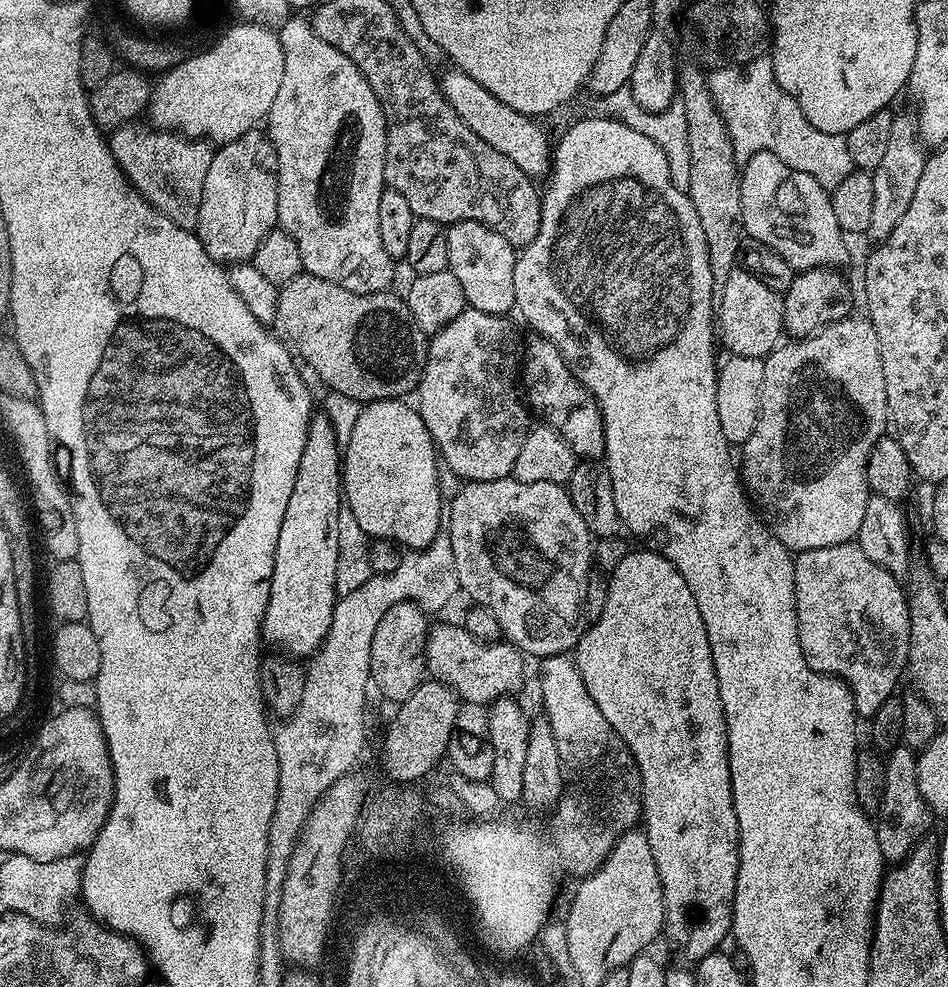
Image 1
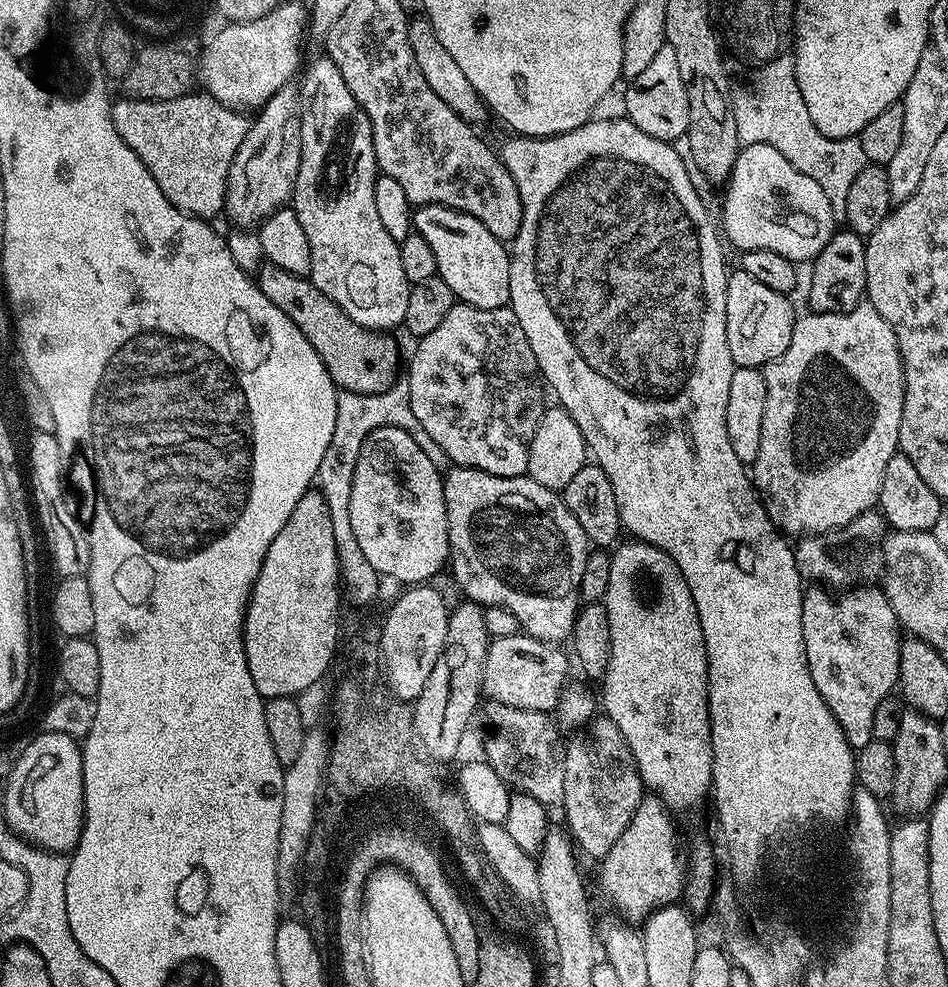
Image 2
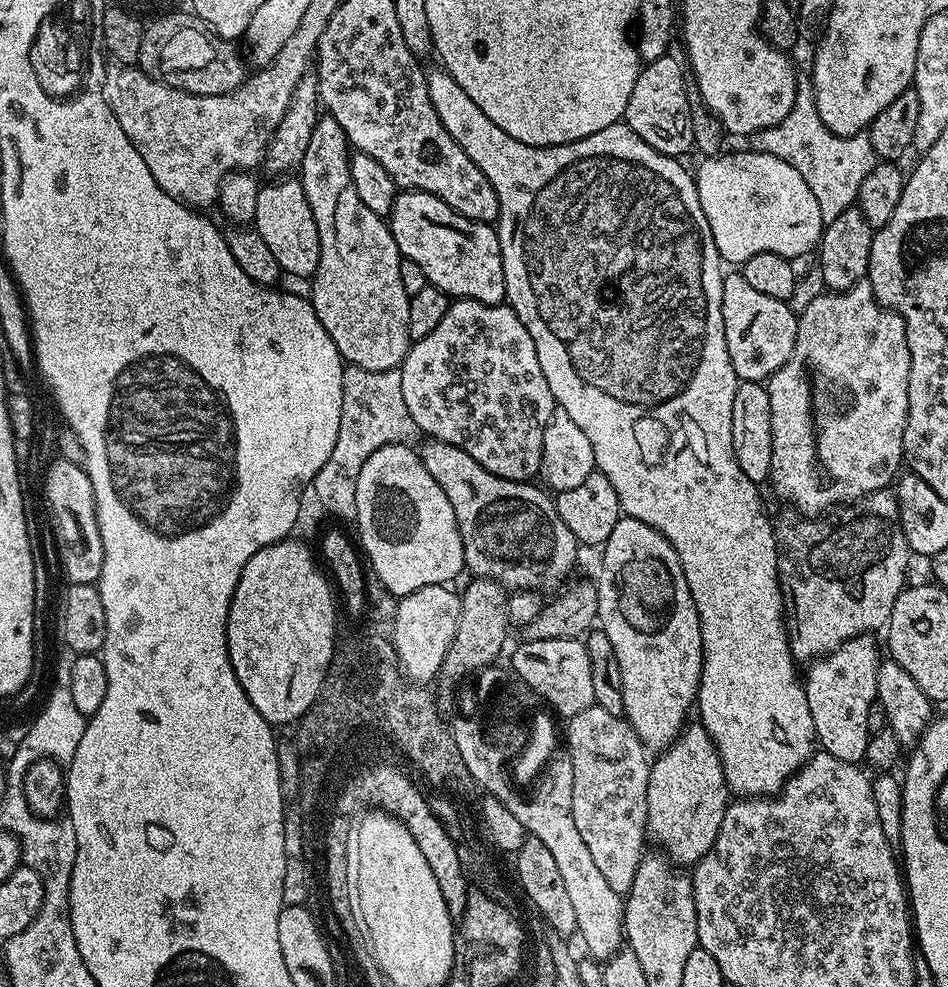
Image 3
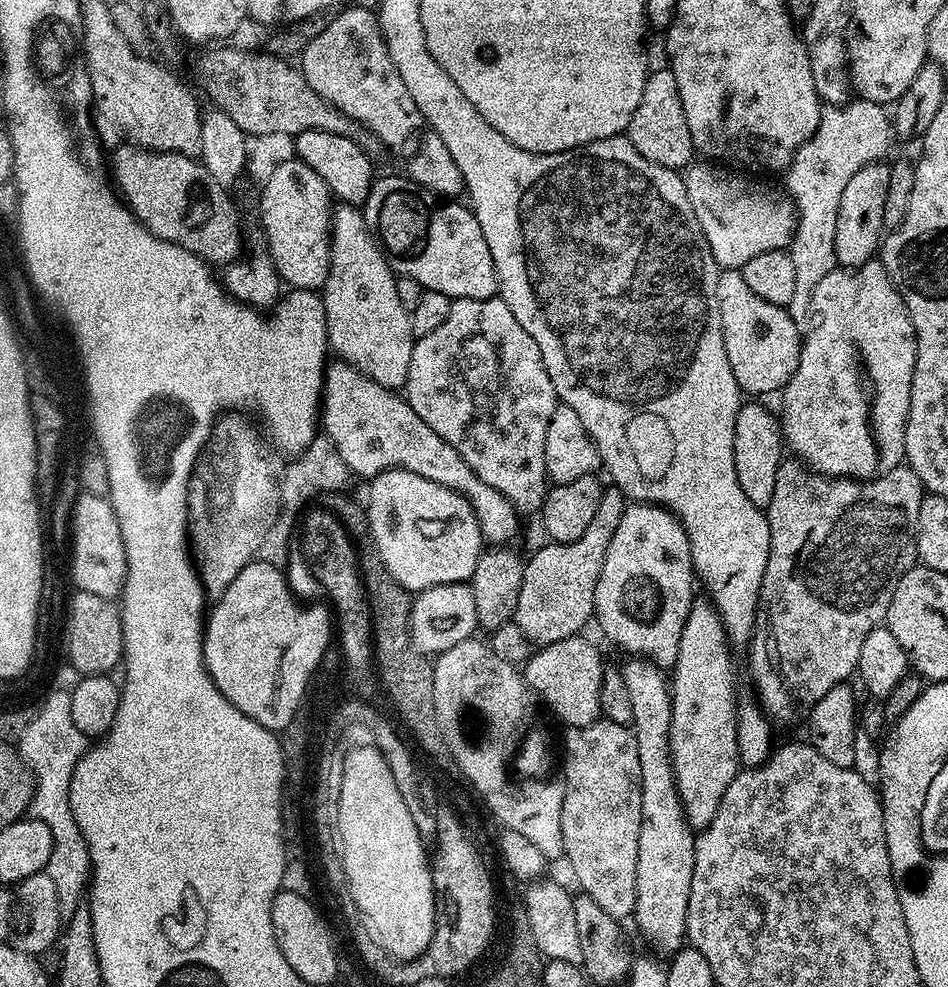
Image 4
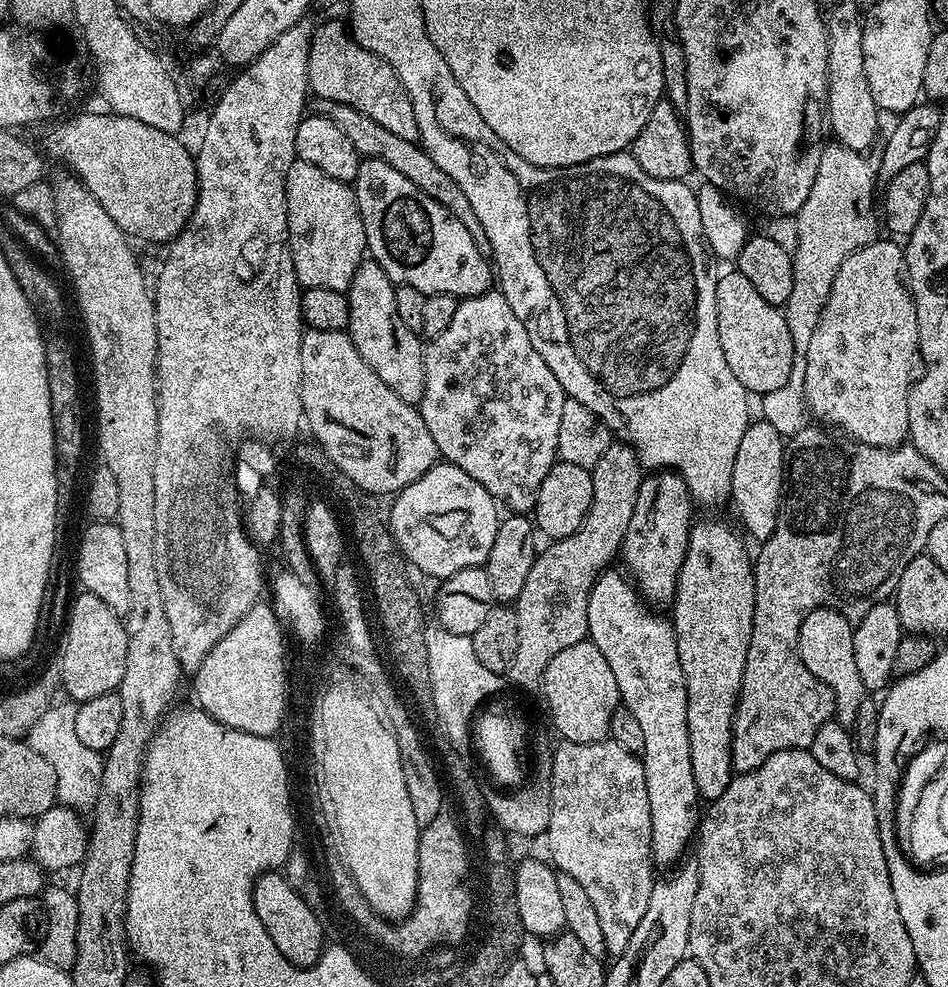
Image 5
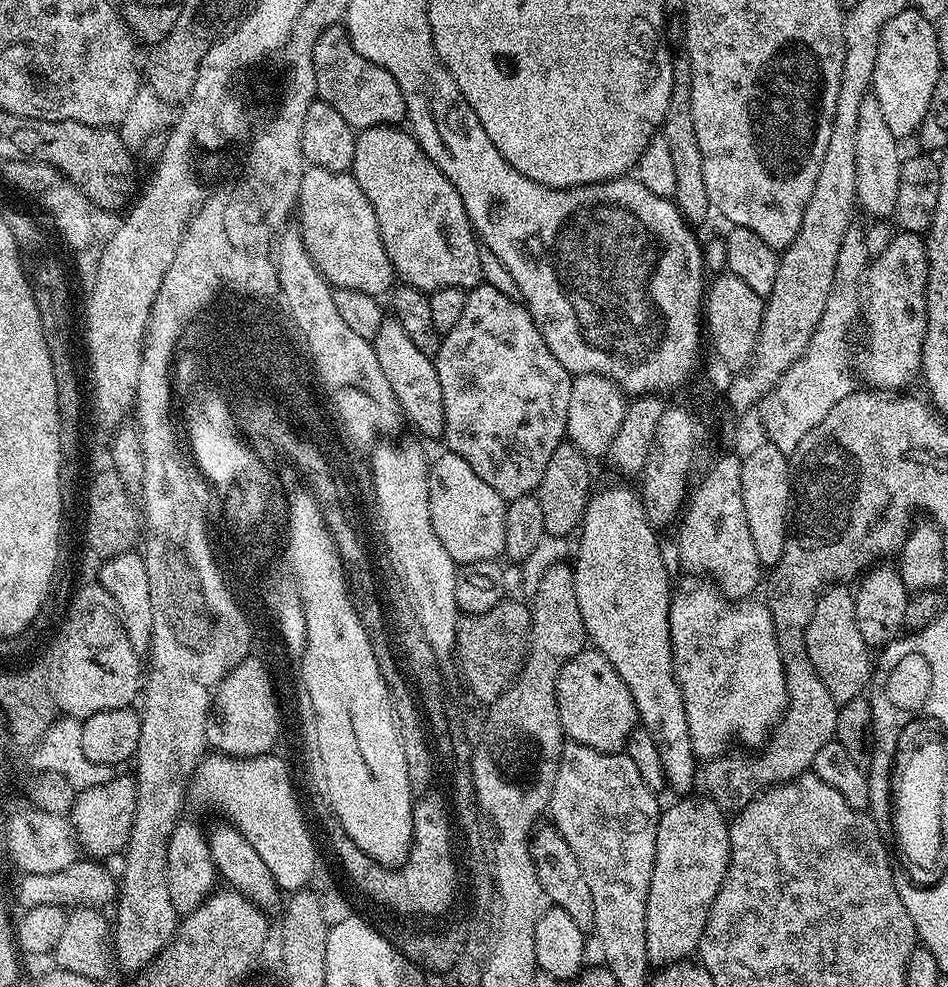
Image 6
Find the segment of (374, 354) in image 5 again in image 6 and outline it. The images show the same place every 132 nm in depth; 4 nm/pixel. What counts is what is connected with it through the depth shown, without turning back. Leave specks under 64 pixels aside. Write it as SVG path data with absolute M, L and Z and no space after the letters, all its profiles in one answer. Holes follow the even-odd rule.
M386 318L378 334L371 341L378 354L382 374L386 374L386 382L390 382L390 390L394 390L394 398L398 402L403 419L407 423L409 420L424 436L443 437L442 386L438 382L433 357L422 354L422 350L418 350L418 346L410 342L406 330L402 330L402 326L395 318Z

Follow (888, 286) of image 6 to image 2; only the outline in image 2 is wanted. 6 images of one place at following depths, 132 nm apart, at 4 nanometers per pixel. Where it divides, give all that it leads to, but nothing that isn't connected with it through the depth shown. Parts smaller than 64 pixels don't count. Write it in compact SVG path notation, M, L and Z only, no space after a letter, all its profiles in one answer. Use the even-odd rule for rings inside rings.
M867 302L855 304L848 312L809 311L807 315L801 315L797 319L794 334L790 334L790 346L786 346L782 358L774 358L774 362L764 365L762 369L766 378L766 411L762 414L762 443L758 445L758 458L750 465L752 482L764 502L764 509L772 523L788 538L832 532L854 522L854 518L858 518L863 512L873 511L880 503L882 474L886 470L886 462L890 462L890 458L898 454L902 426L904 367L898 350L898 340L894 338L894 330L890 330L890 322L886 322L886 318L882 318L882 314L878 314L878 310L874 310L874 306Z

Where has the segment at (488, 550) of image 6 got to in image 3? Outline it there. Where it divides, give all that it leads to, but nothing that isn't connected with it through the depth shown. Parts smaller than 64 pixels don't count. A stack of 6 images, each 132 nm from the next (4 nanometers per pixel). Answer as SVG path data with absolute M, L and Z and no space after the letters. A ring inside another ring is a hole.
M386 444L374 450L363 463L358 477L354 527L360 531L358 544L367 563L372 563L376 571L375 579L381 580L397 598L427 584L447 585L452 582L448 580L465 571L454 506L442 494L442 486L430 478L415 447Z

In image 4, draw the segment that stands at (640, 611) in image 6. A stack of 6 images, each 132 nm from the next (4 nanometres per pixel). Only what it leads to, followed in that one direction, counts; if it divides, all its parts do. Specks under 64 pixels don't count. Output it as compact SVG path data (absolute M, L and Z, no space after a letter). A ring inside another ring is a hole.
M628 658L622 664L626 690L630 690L630 707L634 710L631 729L638 742L638 766L642 766L642 830L638 830L638 882L636 883L636 910L634 921L640 927L644 940L653 948L653 953L668 958L686 944L688 931L688 903L690 882L694 878L694 850L696 836L684 816L684 807L676 789L676 779L670 758L670 714L672 694L670 680L662 669L643 658Z

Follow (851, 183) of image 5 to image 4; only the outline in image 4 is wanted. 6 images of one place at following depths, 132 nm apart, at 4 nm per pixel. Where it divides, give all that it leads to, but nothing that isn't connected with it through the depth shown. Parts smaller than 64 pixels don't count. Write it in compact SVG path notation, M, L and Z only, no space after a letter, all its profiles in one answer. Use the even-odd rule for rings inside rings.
M852 98L843 106L821 107L818 130L814 130L811 138L794 154L786 169L786 192L796 206L796 232L790 245L795 271L794 298L790 298L786 306L793 320L803 322L809 319L808 307L812 301L814 286L818 286L818 282L822 282L822 278L826 278L826 274L830 274L837 267L834 229L838 226L838 202L842 202L842 190L846 190L846 182L850 182L850 178L854 178L854 174L858 174L862 166L883 161L891 144L894 144L894 133L889 109L883 104Z

